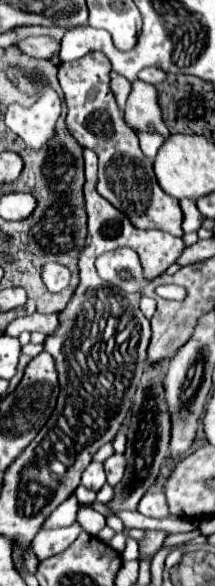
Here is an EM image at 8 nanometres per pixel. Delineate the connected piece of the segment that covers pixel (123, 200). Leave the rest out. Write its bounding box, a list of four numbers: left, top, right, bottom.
[59,51,181,237]

